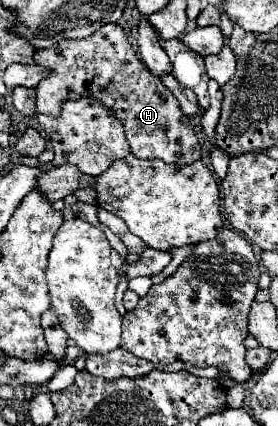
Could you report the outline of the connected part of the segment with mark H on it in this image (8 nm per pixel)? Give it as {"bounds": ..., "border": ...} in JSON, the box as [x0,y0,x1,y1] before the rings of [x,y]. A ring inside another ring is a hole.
{"bounds":[33,23,201,165],"border":[[[107,23],[85,39],[65,39],[49,49],[35,51],[33,59],[37,65],[51,69],[51,75],[35,87],[37,113],[59,115],[67,99],[91,95],[99,103],[105,103],[115,119],[123,123],[127,143],[135,157],[161,159],[173,165],[189,165],[201,159],[197,135],[189,119],[183,117],[177,99],[159,77],[147,71],[117,23]]]}

